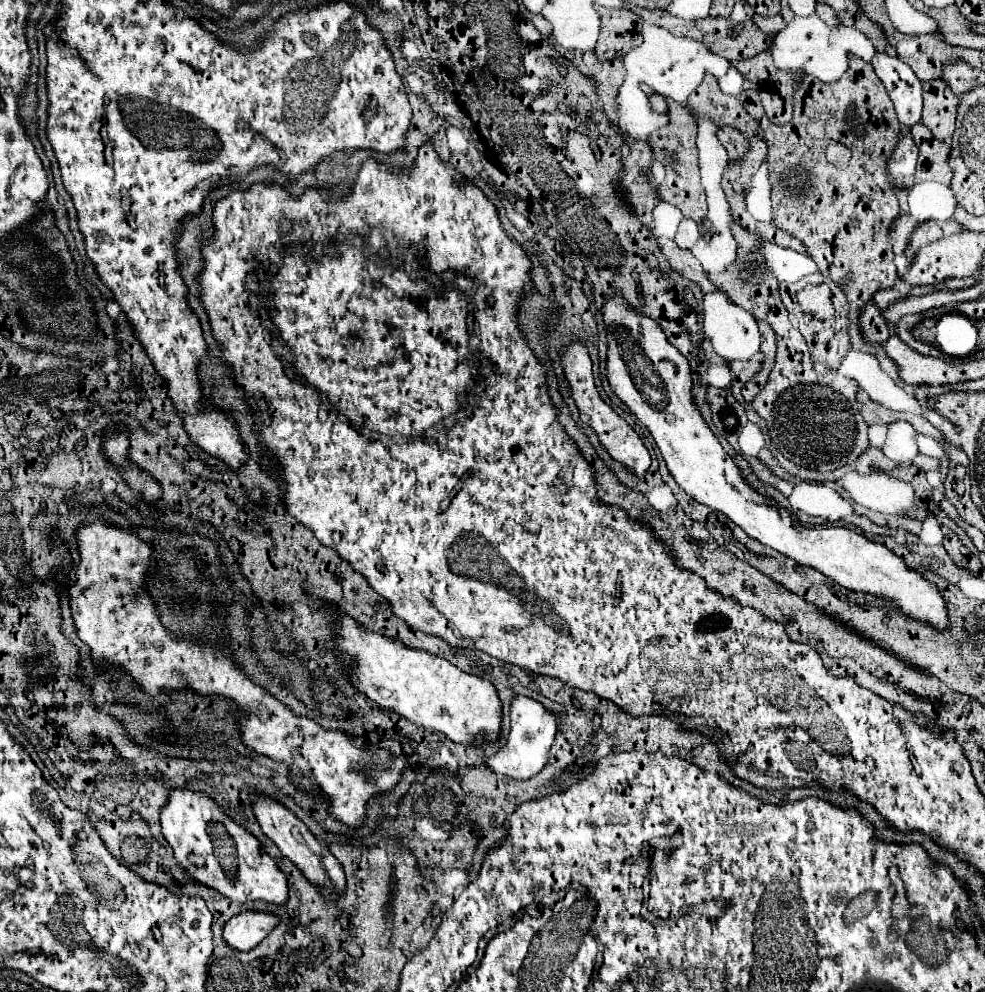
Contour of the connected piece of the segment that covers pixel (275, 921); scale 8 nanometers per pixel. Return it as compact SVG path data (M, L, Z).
M247 910L247 912L233 916L225 924L223 938L235 950L251 950L279 924L281 924L281 916L275 916L269 912Z

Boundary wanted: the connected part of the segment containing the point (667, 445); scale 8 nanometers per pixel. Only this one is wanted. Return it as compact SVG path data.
M613 296L603 306L603 322L607 326L609 340L609 384L623 404L639 418L639 422L647 426L669 472L691 498L723 512L751 538L803 566L823 572L843 588L889 598L903 614L929 622L935 628L947 628L947 610L939 590L919 572L907 568L903 560L883 544L871 542L861 532L851 528L803 526L791 518L787 508L749 486L739 466L727 456L693 402L693 384L687 358L667 342L665 334L651 318L639 316L625 304L623 298Z

